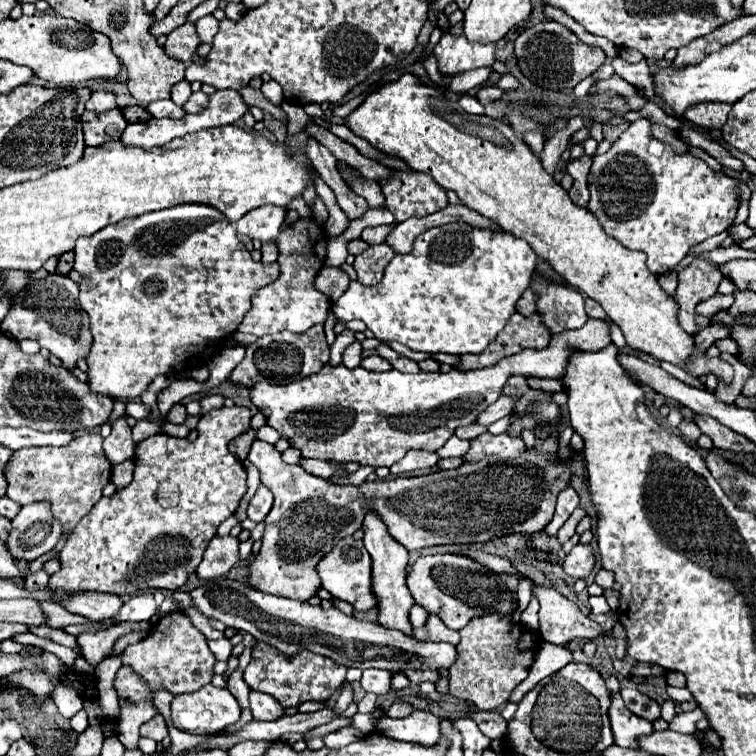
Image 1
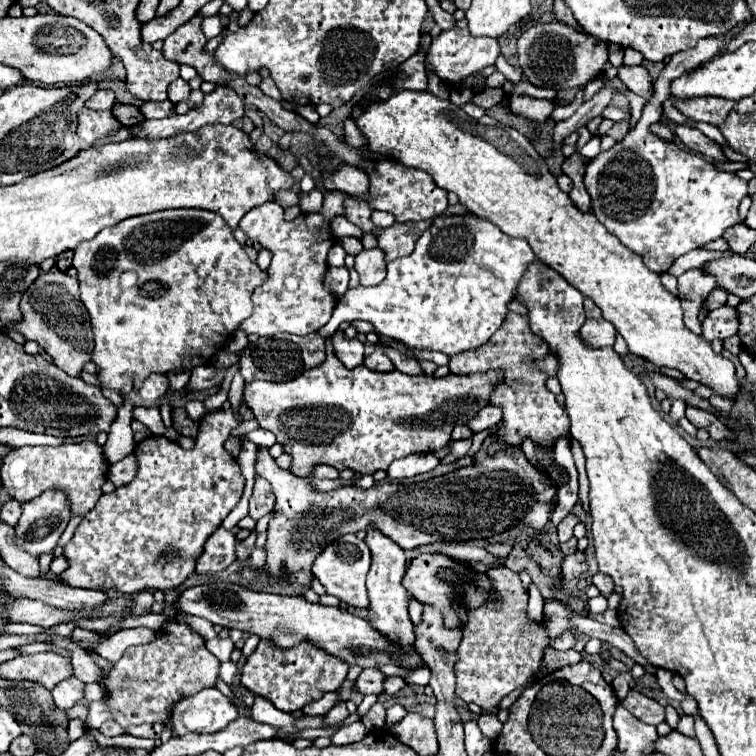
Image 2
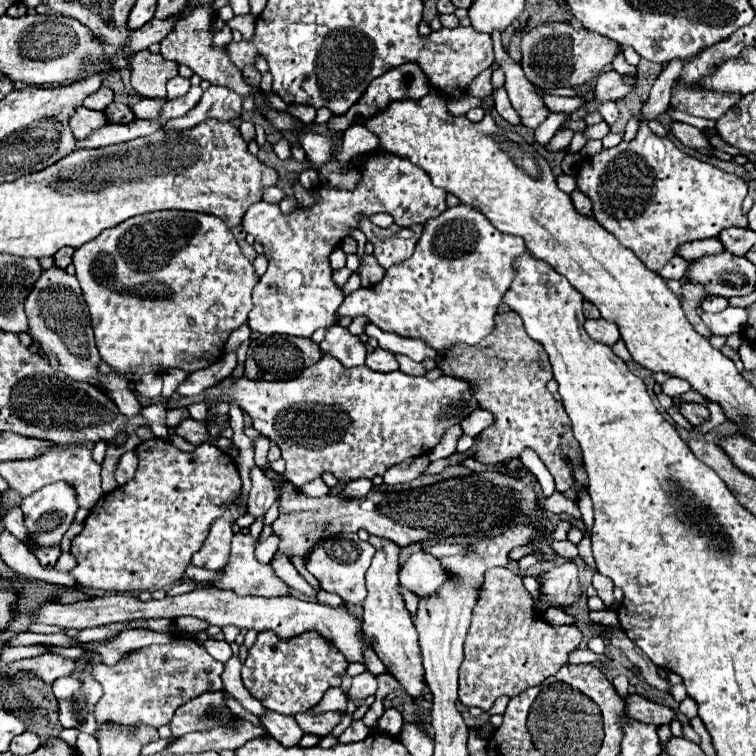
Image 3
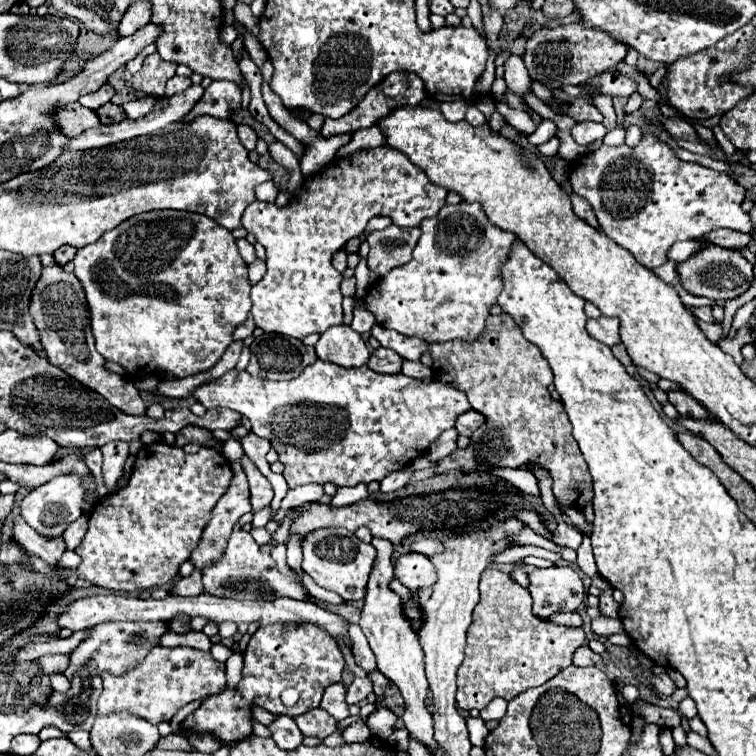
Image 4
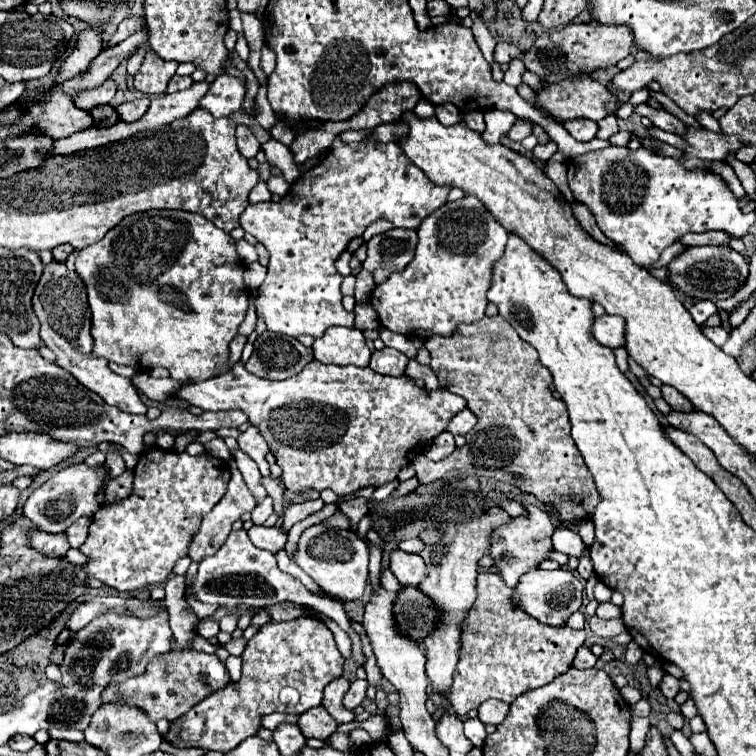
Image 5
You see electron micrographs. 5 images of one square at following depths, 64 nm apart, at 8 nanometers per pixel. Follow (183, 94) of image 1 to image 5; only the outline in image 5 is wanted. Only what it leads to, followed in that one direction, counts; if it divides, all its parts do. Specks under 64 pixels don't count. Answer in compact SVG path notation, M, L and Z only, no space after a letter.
M174 74L174 76L170 78L170 84L168 84L168 90L166 90L166 92L186 90L186 88L188 88L192 82L194 82L194 80L192 80L190 76L178 76L178 74Z

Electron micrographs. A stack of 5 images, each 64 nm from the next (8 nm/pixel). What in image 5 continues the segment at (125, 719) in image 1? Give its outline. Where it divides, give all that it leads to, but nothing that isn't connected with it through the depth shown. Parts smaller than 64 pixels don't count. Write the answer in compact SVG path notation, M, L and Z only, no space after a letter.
M172 650L164 656L154 658L142 676L130 678L116 686L108 686L102 698L104 702L138 706L146 710L150 720L154 722L158 722L160 718L166 718L172 722L180 714L186 714L192 706L196 706L206 696L222 690L228 682L230 682L230 676L216 654L206 654L198 650Z

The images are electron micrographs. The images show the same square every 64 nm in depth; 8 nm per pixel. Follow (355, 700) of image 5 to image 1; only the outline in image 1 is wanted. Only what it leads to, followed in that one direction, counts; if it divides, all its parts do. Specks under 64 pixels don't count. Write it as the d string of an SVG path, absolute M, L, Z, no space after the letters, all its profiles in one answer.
M364 670L360 686L366 692L386 694L390 690L390 678L392 678L392 674L388 670Z

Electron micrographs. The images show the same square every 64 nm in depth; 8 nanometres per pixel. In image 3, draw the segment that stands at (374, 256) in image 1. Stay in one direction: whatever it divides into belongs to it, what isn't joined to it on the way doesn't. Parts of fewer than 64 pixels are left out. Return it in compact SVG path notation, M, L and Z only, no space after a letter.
M366 254L366 256L364 256L364 264L362 264L362 268L360 268L362 286L364 286L364 288L374 286L374 284L378 284L378 282L382 280L382 276L384 276L384 270L378 268L376 258L374 258L372 254Z

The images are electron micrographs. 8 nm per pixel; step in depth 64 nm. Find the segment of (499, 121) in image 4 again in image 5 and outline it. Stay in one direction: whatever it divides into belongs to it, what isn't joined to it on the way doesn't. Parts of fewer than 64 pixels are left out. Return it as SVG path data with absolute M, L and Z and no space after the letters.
M486 110L484 122L486 122L486 130L482 134L482 140L486 144L498 144L502 134L506 134L516 122L516 116L508 110Z

